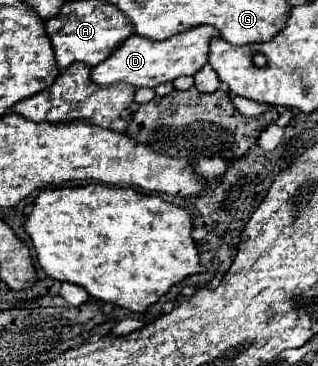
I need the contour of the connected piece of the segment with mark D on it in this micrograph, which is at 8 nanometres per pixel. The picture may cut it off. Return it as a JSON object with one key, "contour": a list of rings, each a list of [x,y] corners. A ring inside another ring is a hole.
{"contour":[[[195,26],[167,40],[147,40],[141,36],[129,36],[127,40],[123,40],[121,46],[117,46],[109,54],[107,60],[91,68],[91,80],[97,86],[111,86],[117,82],[125,82],[135,88],[141,86],[155,88],[163,82],[173,82],[179,76],[193,76],[203,64],[207,64],[209,40],[215,36],[219,36],[219,32],[213,26]]]}

